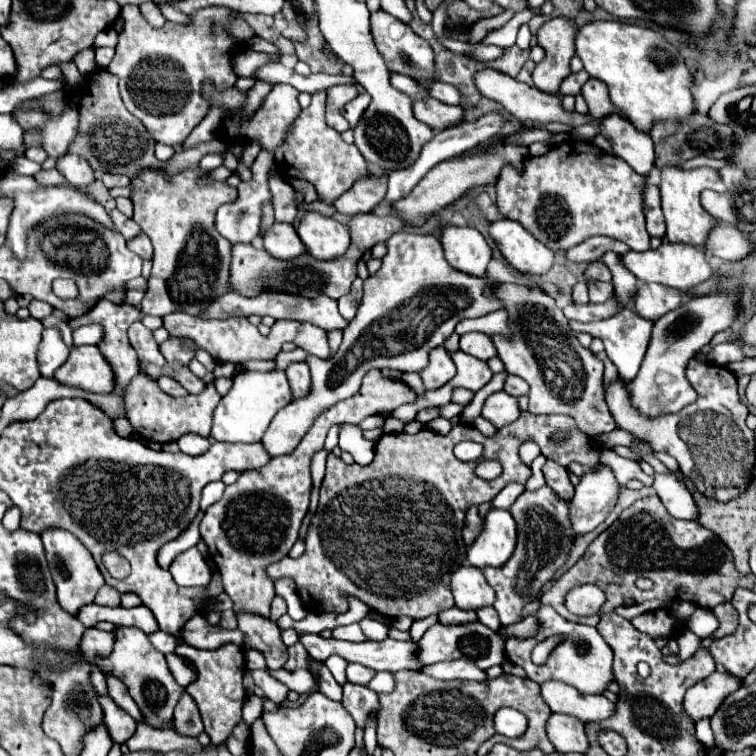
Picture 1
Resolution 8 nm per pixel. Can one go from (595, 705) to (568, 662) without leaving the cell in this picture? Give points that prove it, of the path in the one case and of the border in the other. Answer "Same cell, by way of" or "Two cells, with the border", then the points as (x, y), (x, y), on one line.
Two cells, with the border (540, 685), (543, 682), (554, 680), (570, 684), (573, 688), (579, 690), (581, 694), (604, 695)

